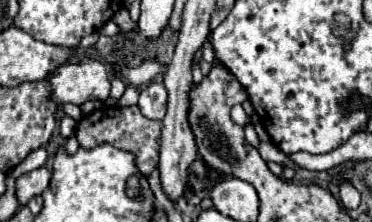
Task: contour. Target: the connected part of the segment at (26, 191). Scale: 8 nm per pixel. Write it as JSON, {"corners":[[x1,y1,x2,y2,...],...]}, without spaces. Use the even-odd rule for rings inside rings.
{"corners":[[46,168,32,170,30,174,22,174,16,178,16,198,22,206,28,204,28,200,36,194,42,194,44,188,48,188,48,180,52,178,52,172]]}

